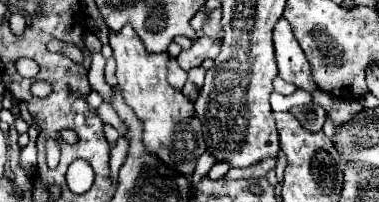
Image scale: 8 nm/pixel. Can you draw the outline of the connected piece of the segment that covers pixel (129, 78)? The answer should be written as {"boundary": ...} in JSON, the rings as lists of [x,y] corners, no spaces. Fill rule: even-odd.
{"boundary":[[[125,24],[119,32],[109,30],[109,44],[113,48],[113,58],[117,62],[117,80],[123,98],[145,126],[143,142],[147,150],[151,150],[151,154],[159,156],[171,168],[191,176],[197,158],[205,152],[205,146],[203,134],[199,134],[201,122],[199,118],[195,118],[191,98],[167,82],[167,62],[171,60],[171,56],[167,52],[159,54],[147,52],[131,24]]]}

